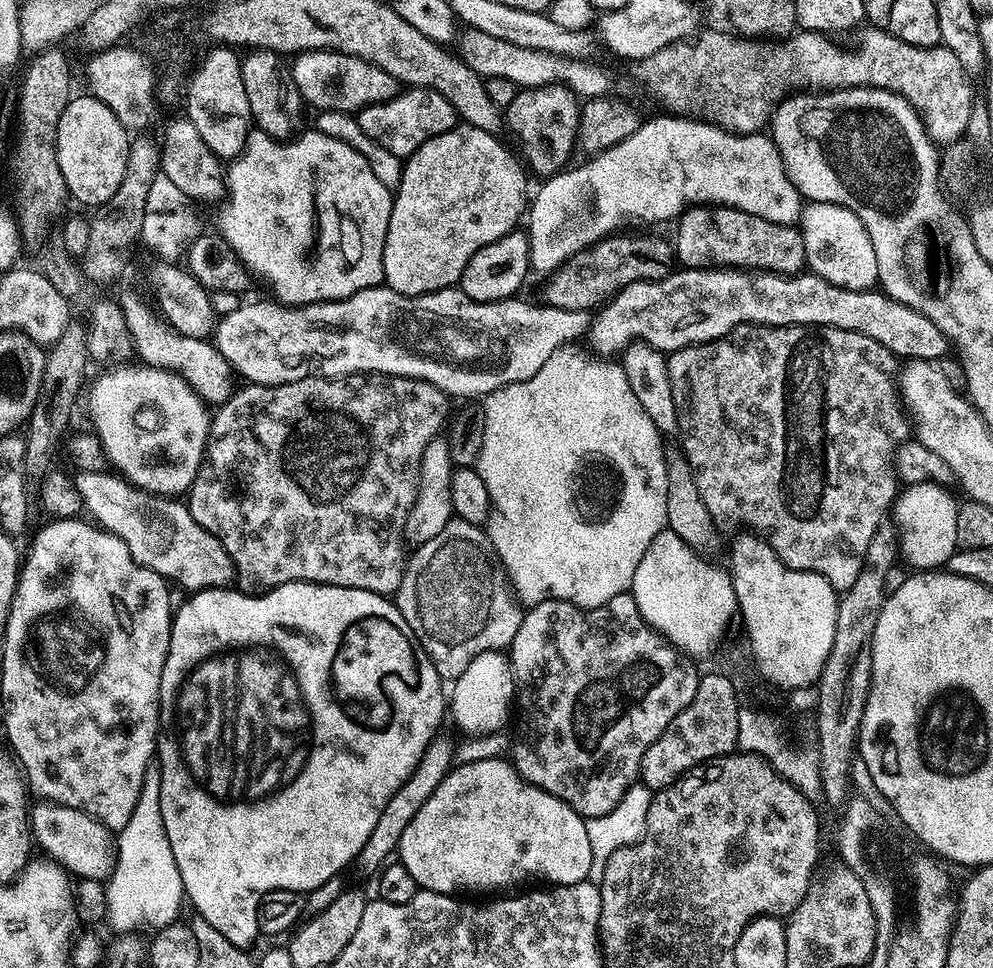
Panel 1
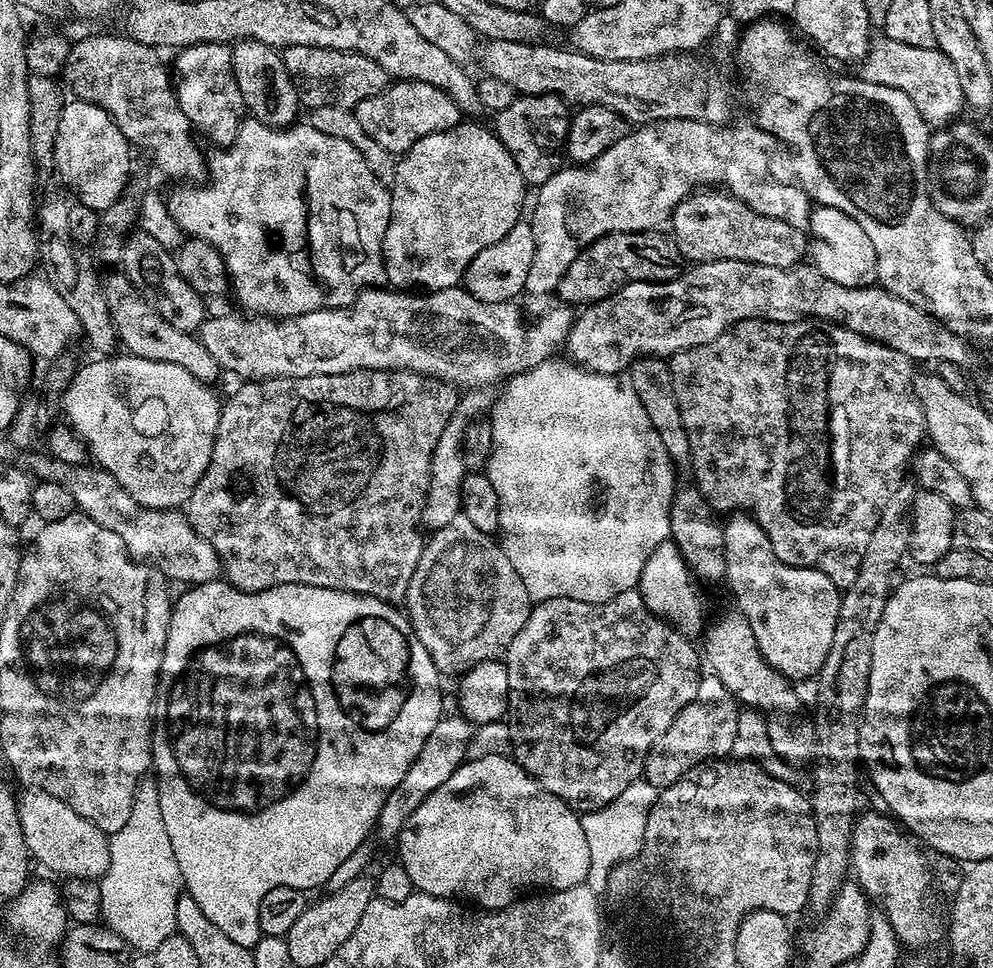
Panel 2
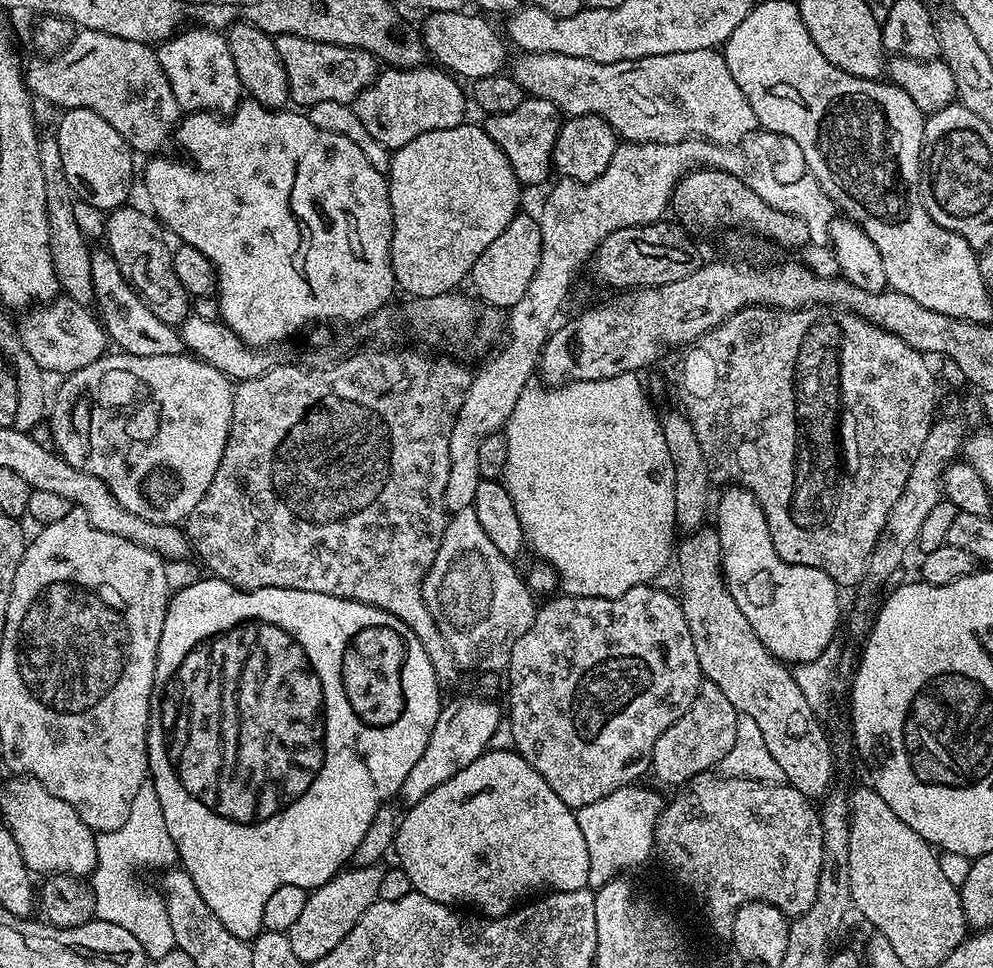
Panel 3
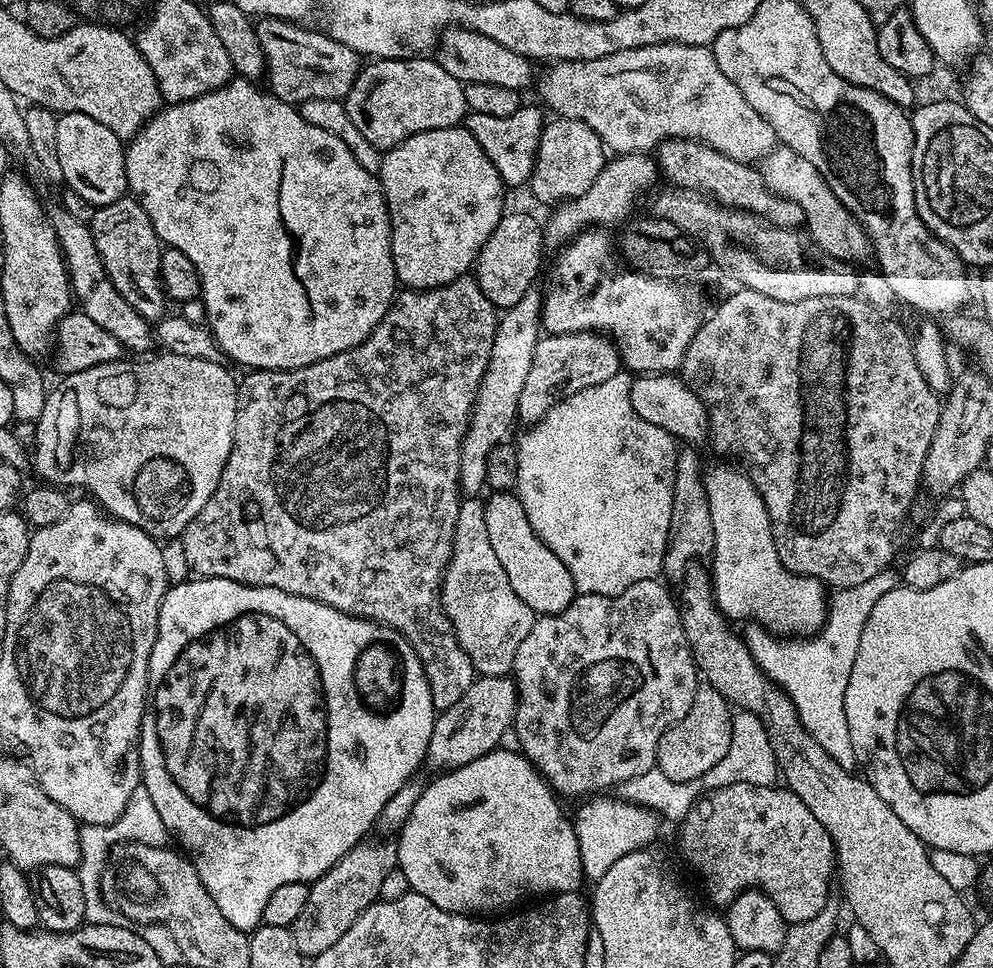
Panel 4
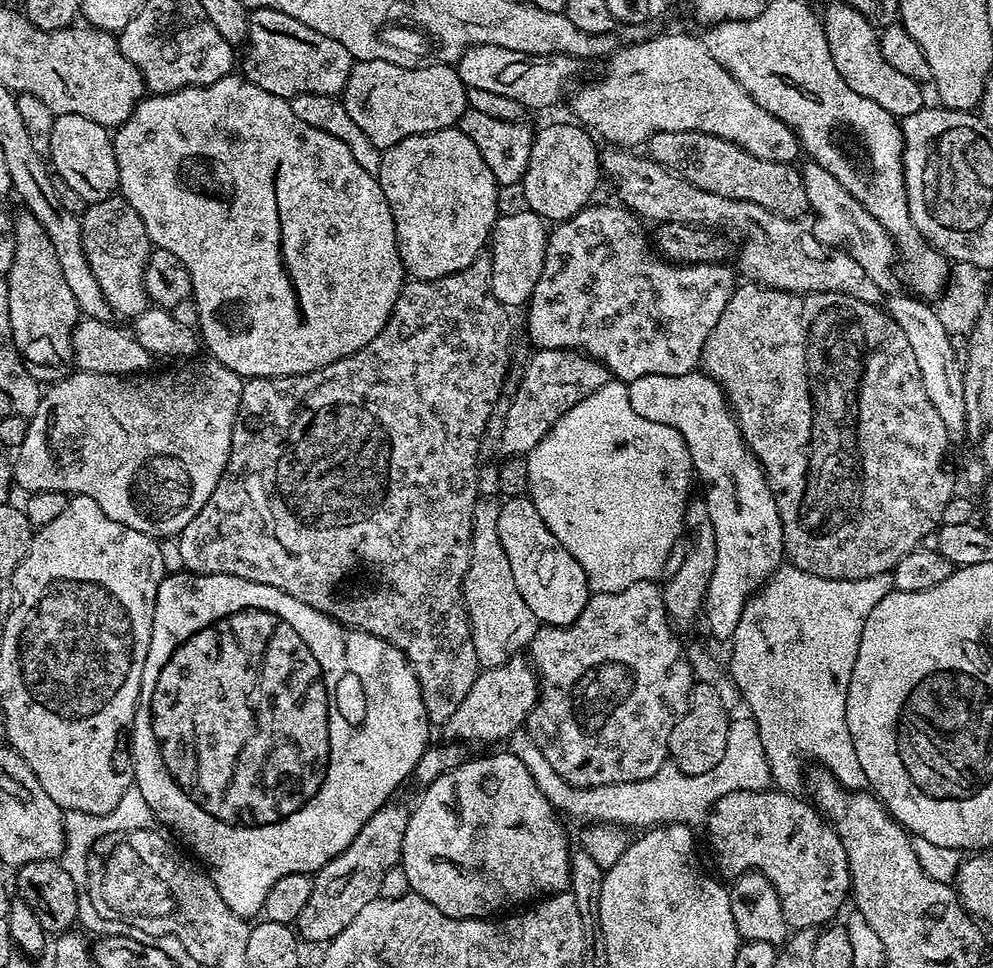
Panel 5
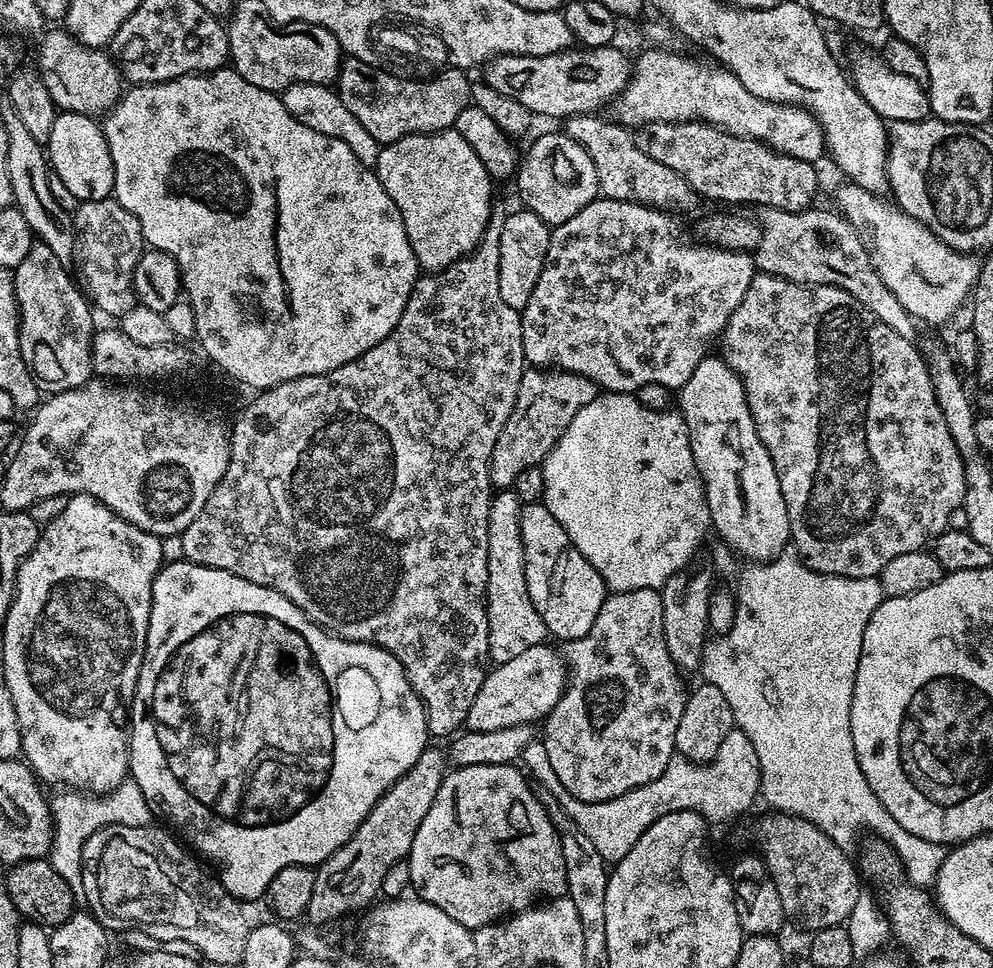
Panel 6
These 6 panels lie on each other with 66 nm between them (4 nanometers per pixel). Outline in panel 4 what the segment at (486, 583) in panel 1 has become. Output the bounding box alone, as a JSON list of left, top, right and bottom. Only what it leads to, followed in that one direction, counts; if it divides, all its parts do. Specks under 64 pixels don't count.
[440,499,534,676]

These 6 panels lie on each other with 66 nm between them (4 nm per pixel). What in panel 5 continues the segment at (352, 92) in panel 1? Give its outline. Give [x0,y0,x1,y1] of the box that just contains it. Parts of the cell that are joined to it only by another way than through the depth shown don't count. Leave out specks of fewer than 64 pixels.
[242,8,354,101]

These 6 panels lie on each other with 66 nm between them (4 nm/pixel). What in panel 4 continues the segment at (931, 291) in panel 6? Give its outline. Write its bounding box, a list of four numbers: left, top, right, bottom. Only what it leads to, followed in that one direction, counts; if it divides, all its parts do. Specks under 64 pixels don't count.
[762,146,869,262]

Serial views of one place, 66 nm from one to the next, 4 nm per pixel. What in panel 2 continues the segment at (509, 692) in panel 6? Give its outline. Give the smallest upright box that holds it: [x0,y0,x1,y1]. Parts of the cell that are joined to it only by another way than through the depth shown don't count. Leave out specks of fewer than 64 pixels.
[375,715,474,841]

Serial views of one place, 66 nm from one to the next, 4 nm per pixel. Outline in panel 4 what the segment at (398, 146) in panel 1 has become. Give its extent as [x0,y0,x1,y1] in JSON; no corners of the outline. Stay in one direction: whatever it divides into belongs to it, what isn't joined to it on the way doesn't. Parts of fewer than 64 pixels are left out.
[343,54,469,150]

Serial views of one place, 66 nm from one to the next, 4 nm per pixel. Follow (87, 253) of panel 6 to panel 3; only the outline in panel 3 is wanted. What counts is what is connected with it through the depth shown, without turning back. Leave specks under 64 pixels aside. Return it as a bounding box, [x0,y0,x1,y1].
[103,207,190,326]

